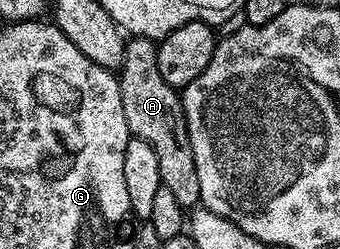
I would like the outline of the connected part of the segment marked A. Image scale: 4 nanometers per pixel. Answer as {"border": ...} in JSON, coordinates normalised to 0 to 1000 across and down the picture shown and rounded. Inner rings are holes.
{"border":[[[382,145],[368,173],[362,253],[350,281],[362,462],[388,546],[421,558],[456,606],[468,651],[474,743],[515,779],[550,847],[588,811],[585,703],[574,687],[574,622],[562,606],[562,542],[550,526],[544,450],[524,361],[479,317],[468,285],[465,169],[438,149]]]}

